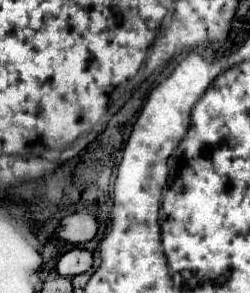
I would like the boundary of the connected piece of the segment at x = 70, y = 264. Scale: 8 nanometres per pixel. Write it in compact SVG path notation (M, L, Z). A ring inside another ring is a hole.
M76 247L60 257L60 261L56 263L56 271L62 277L74 277L74 275L80 275L80 273L86 273L88 269L92 269L92 263L94 263L92 251Z

